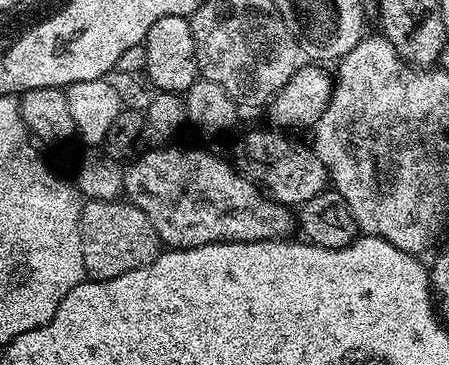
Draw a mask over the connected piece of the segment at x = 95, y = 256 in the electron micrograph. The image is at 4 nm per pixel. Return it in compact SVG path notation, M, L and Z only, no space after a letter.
M127 200L85 201L80 216L82 260L85 275L93 282L114 280L126 272L146 268L162 252L162 243L146 212Z

